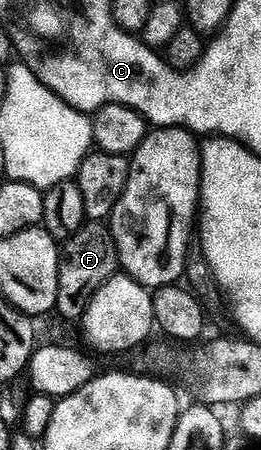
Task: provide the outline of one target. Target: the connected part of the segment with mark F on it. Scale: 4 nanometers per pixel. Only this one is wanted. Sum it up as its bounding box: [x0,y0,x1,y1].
[55,221,120,320]

